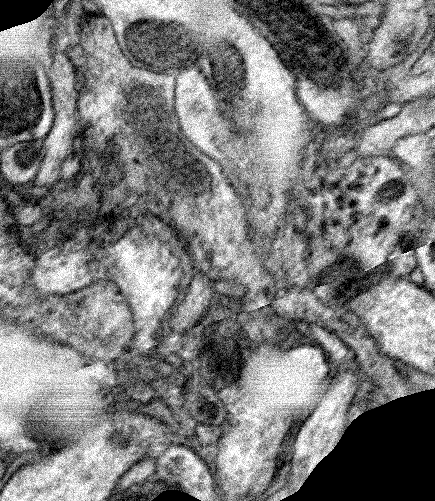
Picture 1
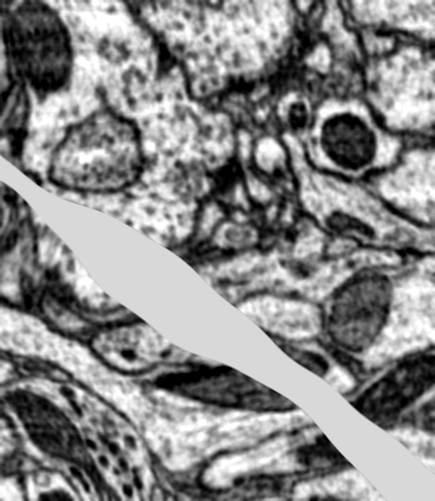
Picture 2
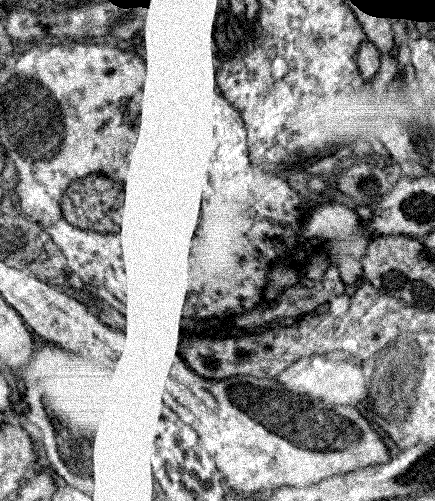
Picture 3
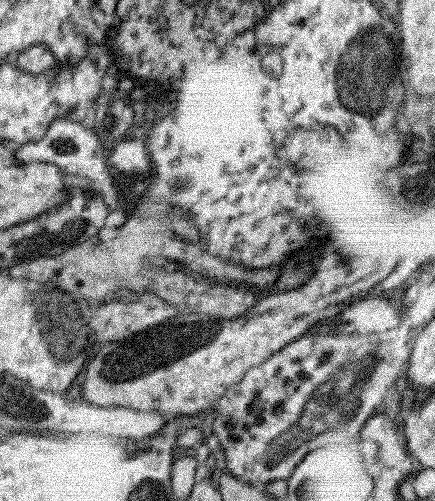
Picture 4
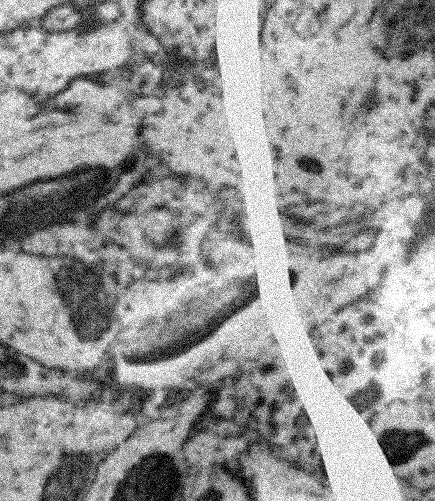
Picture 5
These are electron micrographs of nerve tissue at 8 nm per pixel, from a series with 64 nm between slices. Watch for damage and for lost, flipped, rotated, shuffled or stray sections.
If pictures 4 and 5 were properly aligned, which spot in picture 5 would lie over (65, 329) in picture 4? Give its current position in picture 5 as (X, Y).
(88, 314)

